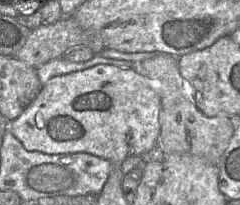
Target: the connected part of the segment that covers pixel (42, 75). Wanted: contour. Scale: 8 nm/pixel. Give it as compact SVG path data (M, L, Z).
M94 54L94 57L91 60L79 63L70 62L64 57L52 59L37 68L37 75L42 85L44 85L54 76L84 70L97 64L112 65L121 68L133 68L140 73L140 62L107 59L99 54Z

